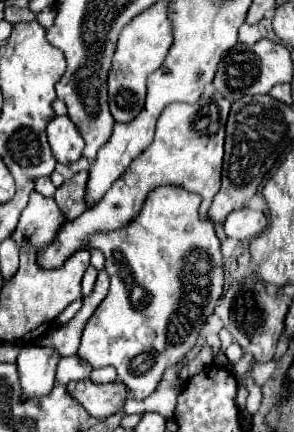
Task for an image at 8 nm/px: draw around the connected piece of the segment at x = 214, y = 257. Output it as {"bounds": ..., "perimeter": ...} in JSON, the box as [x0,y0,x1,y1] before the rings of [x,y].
{"bounds":[76,186,222,400],"perimeter":[[[160,186],[148,194],[144,208],[134,224],[120,228],[118,232],[108,232],[106,236],[90,236],[90,244],[94,244],[94,248],[102,250],[106,256],[110,290],[92,318],[86,322],[76,354],[92,368],[114,366],[118,380],[134,392],[136,400],[150,396],[150,392],[154,392],[162,380],[164,370],[178,364],[188,354],[188,350],[198,340],[200,328],[216,306],[216,298],[210,298],[210,286],[206,282],[198,282],[208,274],[196,274],[196,266],[222,266],[220,240],[214,232],[214,226],[200,218],[198,206],[198,194],[176,186]]]}

